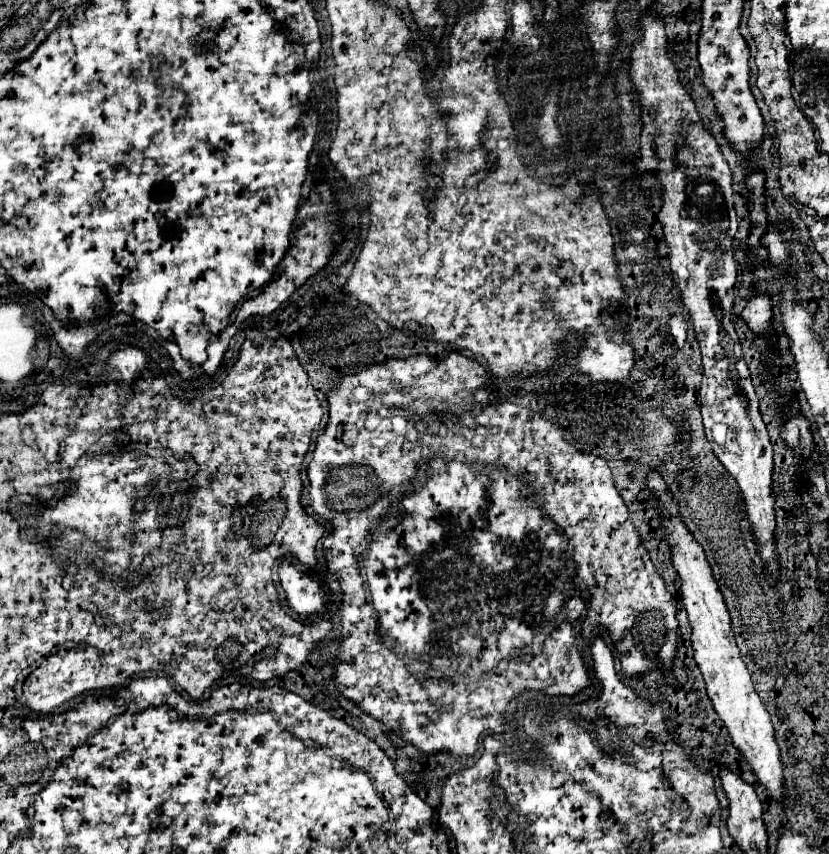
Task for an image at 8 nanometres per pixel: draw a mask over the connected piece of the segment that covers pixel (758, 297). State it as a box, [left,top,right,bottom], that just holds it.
[742,294,772,334]

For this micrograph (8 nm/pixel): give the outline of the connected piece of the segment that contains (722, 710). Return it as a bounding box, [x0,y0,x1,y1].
[648,472,786,802]

